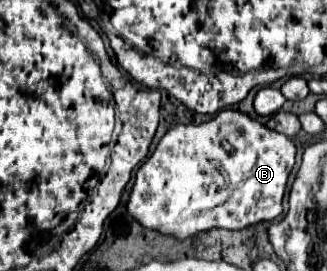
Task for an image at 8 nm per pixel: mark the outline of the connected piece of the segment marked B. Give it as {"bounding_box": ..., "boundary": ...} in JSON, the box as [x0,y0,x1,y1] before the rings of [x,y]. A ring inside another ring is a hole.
{"bounding_box":[127,109,295,241],"boundary":[[[225,109],[225,111],[221,111],[217,117],[213,117],[207,123],[201,123],[201,125],[175,125],[173,129],[169,129],[163,135],[163,139],[159,141],[159,145],[153,151],[153,155],[137,169],[135,185],[133,185],[133,189],[129,193],[129,201],[127,201],[127,213],[141,227],[153,229],[153,231],[157,231],[161,235],[167,235],[167,237],[173,237],[177,241],[183,241],[183,239],[199,235],[199,233],[207,233],[211,229],[237,231],[237,229],[245,229],[249,225],[261,223],[261,221],[273,221],[275,217],[279,217],[283,213],[283,205],[281,203],[283,203],[283,195],[285,195],[285,187],[287,187],[287,179],[289,179],[291,169],[293,169],[293,163],[295,163],[295,145],[293,145],[293,141],[287,135],[271,131],[269,127],[265,127],[259,121],[251,119],[247,113],[241,113],[241,111],[235,111],[235,109]]]}

